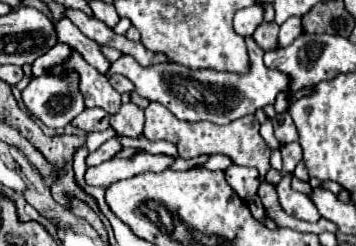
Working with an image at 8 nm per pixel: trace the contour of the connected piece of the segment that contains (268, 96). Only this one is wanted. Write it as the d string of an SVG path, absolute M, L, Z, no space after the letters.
M252 36L248 37L246 44L250 59L250 71L246 75L221 71L190 71L178 63L160 63L152 67L142 67L130 55L122 55L118 61L112 63L110 75L120 73L128 77L134 85L138 95L148 101L162 103L182 121L210 121L216 125L226 125L234 119L254 113L266 105L272 105L278 93L288 93L290 77L278 69L266 69L262 63L264 51L260 49Z

